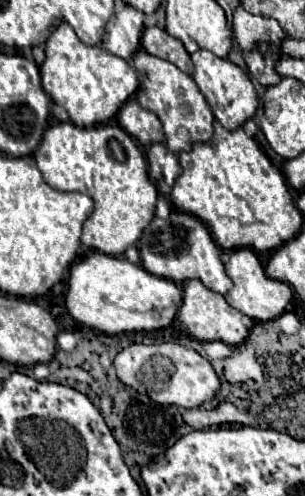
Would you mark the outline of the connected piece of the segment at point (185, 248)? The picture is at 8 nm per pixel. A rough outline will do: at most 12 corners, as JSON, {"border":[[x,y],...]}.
{"border":[[184,212],[154,218],[140,238],[150,274],[198,278],[226,294],[232,280],[206,224]]}

